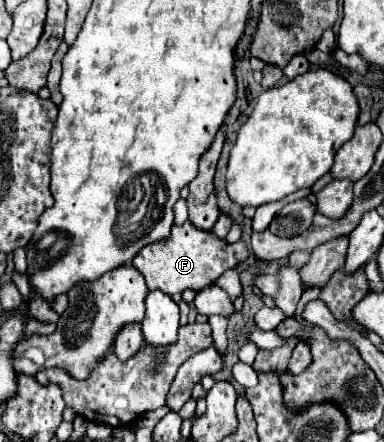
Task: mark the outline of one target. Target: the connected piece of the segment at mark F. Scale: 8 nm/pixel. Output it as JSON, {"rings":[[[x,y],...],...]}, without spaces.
{"rings":[[[185,222],[181,226],[173,226],[171,238],[147,244],[133,258],[133,266],[143,274],[147,288],[151,292],[161,290],[173,296],[173,294],[181,294],[185,288],[203,290],[205,286],[213,284],[225,270],[235,268],[245,258],[247,258],[247,248],[243,240],[235,244],[227,244],[225,240],[219,240],[215,234],[199,230],[191,222]]]}

